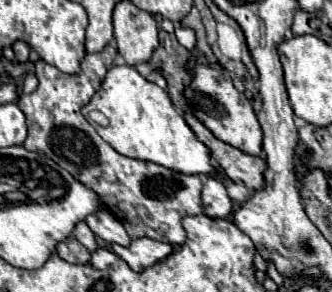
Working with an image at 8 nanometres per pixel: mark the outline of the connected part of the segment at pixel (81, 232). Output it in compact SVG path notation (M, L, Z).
M85 221L79 223L79 227L75 227L75 237L77 237L77 241L83 243L89 251L99 249L99 245L97 245L97 241L95 241L95 235L93 235L93 231L87 227Z

